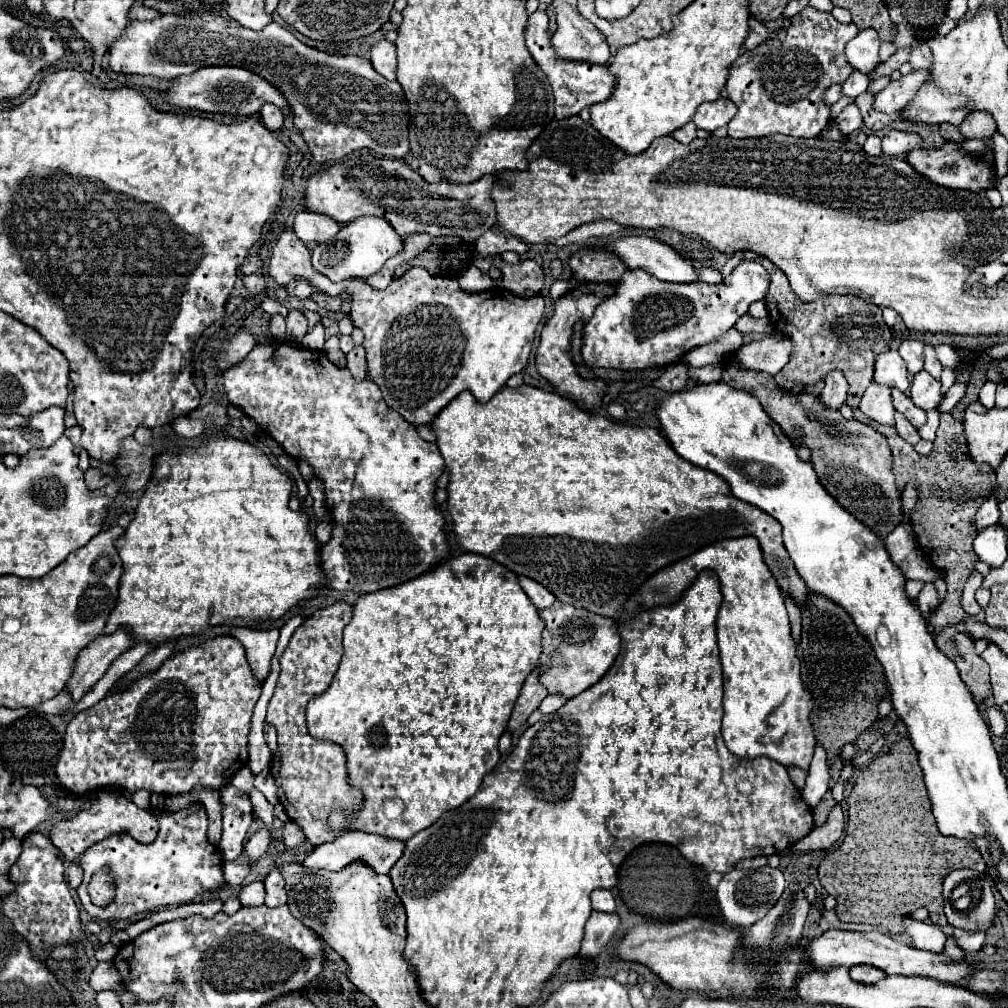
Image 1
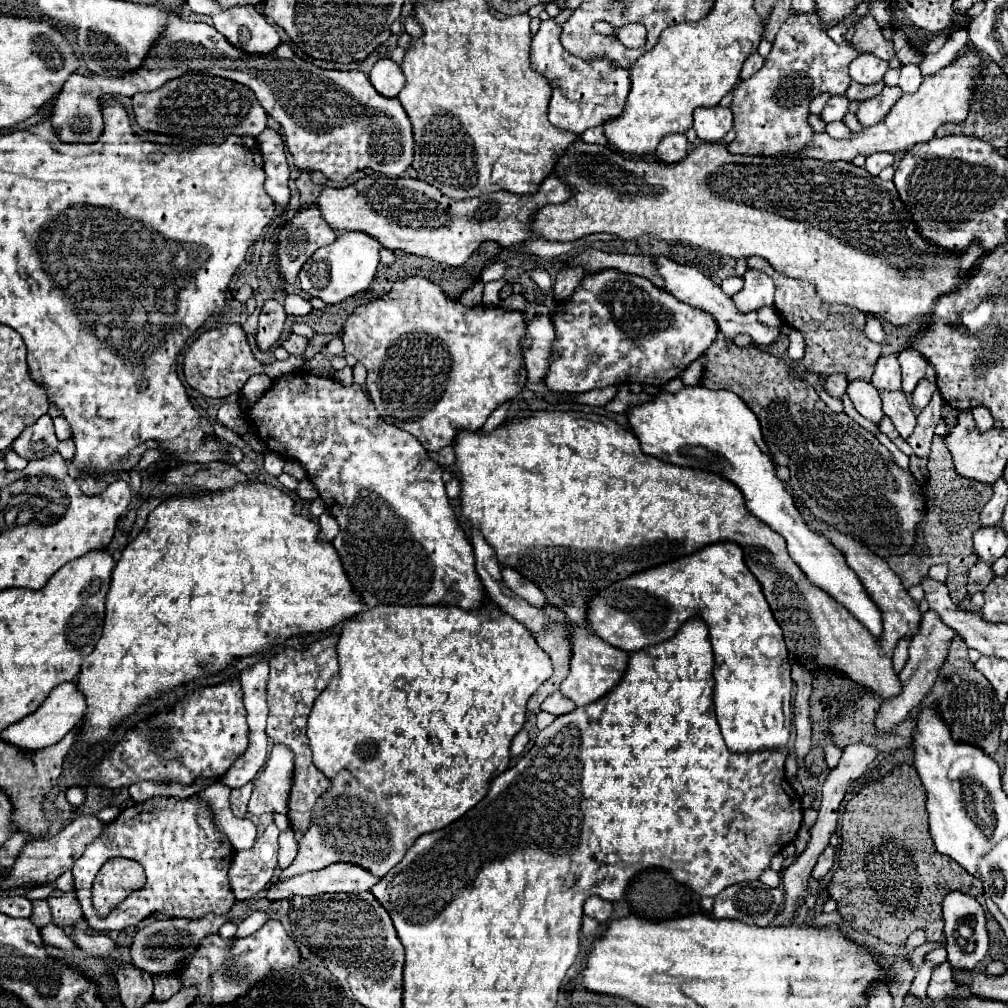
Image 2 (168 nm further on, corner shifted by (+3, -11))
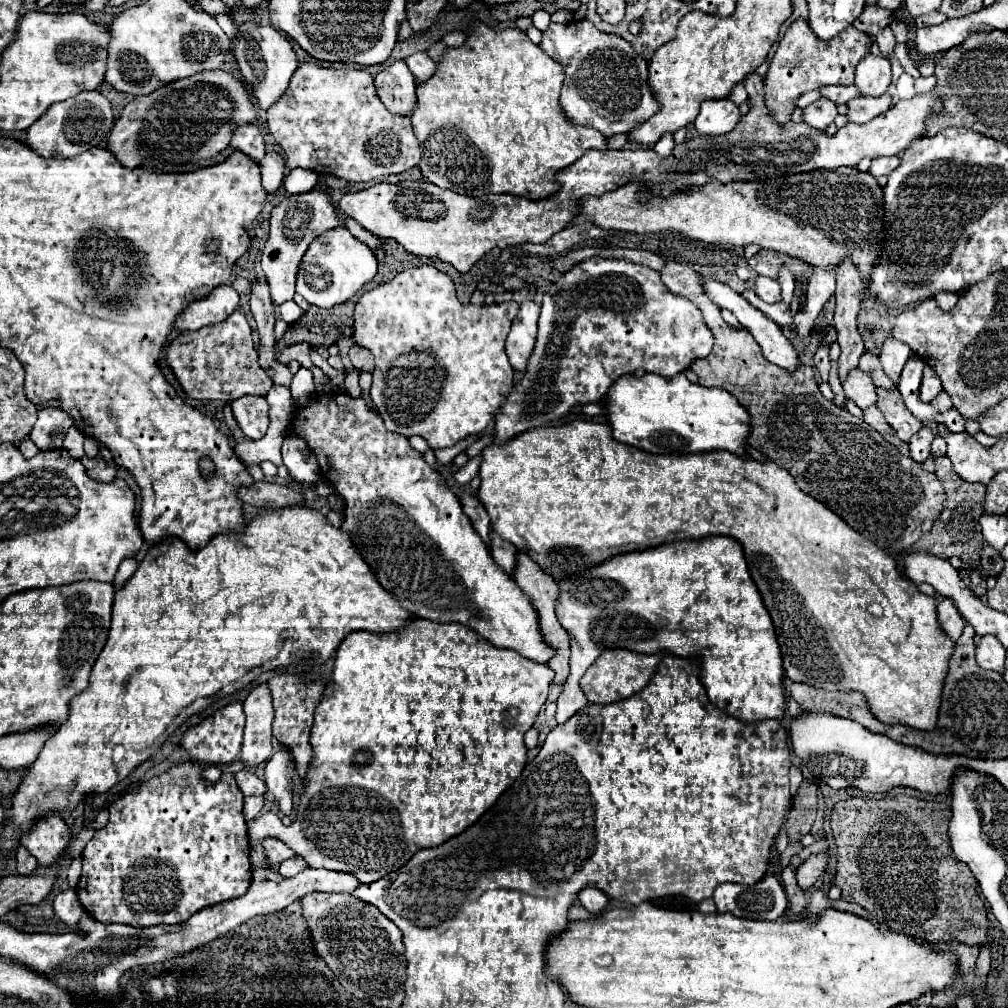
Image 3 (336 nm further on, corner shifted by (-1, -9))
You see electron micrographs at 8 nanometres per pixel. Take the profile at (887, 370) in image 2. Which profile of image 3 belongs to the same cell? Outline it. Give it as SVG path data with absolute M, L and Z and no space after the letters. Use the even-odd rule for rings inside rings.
M888 338L884 344L882 344L882 350L880 350L880 362L884 366L884 372L892 378L892 382L896 384L900 380L900 374L902 374L902 368L906 364L906 360L912 356L912 350L904 344L904 342L898 342L894 338Z

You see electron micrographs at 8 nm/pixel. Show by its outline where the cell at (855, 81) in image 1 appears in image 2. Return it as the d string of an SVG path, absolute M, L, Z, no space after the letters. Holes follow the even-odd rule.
M830 96L830 100L826 102L826 106L820 112L822 122L834 122L834 120L842 120L848 112L848 100L844 100L844 96Z

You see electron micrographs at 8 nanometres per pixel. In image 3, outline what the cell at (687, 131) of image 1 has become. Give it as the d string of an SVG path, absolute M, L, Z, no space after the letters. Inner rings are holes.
M664 134L658 142L656 142L656 146L654 146L654 150L662 156L662 158L668 158L668 156L672 156L672 152L674 152L674 134Z

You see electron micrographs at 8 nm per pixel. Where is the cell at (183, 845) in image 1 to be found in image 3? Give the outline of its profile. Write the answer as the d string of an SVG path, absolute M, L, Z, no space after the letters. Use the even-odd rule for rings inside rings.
M186 762L180 766L170 768L168 772L154 776L152 780L148 780L146 784L142 784L140 788L124 794L122 798L118 798L112 806L110 806L110 820L102 830L96 830L94 838L86 844L84 854L82 854L82 876L80 882L76 886L78 898L82 902L82 906L86 908L86 912L96 918L102 924L128 924L128 926L136 926L136 928L144 928L144 926L156 926L156 924L178 924L188 920L192 914L196 914L202 908L226 902L226 900L234 900L242 894L246 894L250 880L252 880L252 866L248 860L248 838L246 838L246 820L242 814L242 792L236 786L236 780L232 774L222 774L222 778L218 782L206 782L200 780L200 772L202 768L198 764Z

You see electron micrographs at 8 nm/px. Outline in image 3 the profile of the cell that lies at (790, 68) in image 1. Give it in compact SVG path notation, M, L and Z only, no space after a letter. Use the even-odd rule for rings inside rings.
M794 20L778 44L778 50L770 60L770 68L764 76L764 104L768 114L784 126L792 120L792 112L800 94L830 84L854 84L854 68L870 52L870 46L870 36L852 26L832 40L820 40L816 34L812 34L808 20Z

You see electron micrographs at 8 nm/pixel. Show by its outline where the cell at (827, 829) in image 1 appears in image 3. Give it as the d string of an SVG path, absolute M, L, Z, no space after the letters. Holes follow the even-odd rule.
M828 852L812 854L808 860L804 860L804 862L798 866L798 870L796 870L798 884L800 884L804 890L810 888L810 886L814 886L816 880L820 878L820 874L826 870L828 860L830 860L830 854L828 854Z

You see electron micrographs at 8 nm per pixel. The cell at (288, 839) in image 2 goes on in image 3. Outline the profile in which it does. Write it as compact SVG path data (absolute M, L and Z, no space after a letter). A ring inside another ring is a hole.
M294 856L294 858L288 858L288 860L280 862L278 872L280 872L280 876L290 878L290 876L296 876L296 874L298 874L300 870L304 870L304 868L306 868L306 862L304 862L300 856Z

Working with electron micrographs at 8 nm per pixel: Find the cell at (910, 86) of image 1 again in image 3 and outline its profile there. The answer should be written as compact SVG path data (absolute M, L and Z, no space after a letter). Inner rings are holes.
M886 92L880 98L868 98L860 96L848 102L848 120L854 124L864 124L870 122L872 118L884 114L892 106L892 96Z

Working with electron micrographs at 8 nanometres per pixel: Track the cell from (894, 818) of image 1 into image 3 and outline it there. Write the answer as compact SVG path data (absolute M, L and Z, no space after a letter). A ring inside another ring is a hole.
M886 794L882 798L850 798L846 802L838 802L834 804L832 808L832 816L830 816L830 826L832 826L832 832L834 832L834 840L836 840L836 846L838 846L838 866L836 866L836 886L842 890L842 900L846 902L856 902L860 904L864 910L868 910L872 914L872 918L886 926L888 930L892 932L902 932L902 934L908 934L908 936L914 936L924 942L952 942L952 940L958 940L958 942L964 942L968 946L974 946L974 944L984 944L986 942L986 934L988 934L988 918L986 918L986 908L984 908L984 902L980 900L978 896L978 882L976 878L972 876L972 872L968 870L966 864L958 862L952 852L950 852L950 844L948 844L948 834L946 834L946 824L948 824L948 818L950 818L950 808L948 804L940 804L940 802L932 802L932 800L920 800L920 798L914 798L914 796L904 796L904 794Z

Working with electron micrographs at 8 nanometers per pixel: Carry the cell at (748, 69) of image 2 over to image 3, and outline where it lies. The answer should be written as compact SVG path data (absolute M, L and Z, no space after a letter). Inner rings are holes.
M756 72L748 74L744 78L744 88L748 92L750 100L750 112L738 122L738 126L724 134L724 136L698 136L698 138L688 138L682 144L674 148L672 158L660 158L654 150L588 150L580 160L576 160L572 166L560 170L556 174L556 180L560 182L558 192L554 192L548 198L542 200L528 200L522 196L512 196L512 194L486 194L480 198L472 196L462 196L452 190L442 190L436 184L430 184L426 180L404 180L400 184L388 184L380 182L374 184L366 190L360 192L350 192L344 194L338 202L338 210L350 218L354 218L360 226L364 226L368 232L376 234L378 238L384 240L396 240L398 244L404 246L406 252L418 254L418 256L428 256L428 258L440 258L442 262L452 264L458 272L468 272L474 262L478 262L486 252L492 248L508 248L516 246L522 242L546 242L550 236L560 232L574 216L576 216L576 202L584 194L604 194L606 190L614 190L616 186L626 184L628 180L644 180L650 188L652 194L668 194L670 190L684 190L684 186L690 188L690 184L704 184L708 178L718 178L720 182L728 180L754 180L754 178L770 178L770 176L782 176L782 174L794 174L794 172L808 172L816 168L838 168L838 166L856 166L862 158L878 158L878 156L894 156L906 150L916 138L920 138L926 130L926 120L934 118L940 114L944 108L944 100L938 94L938 88L934 86L930 92L916 94L910 100L900 100L896 102L888 112L880 114L878 118L866 122L866 124L846 124L844 128L838 128L836 134L828 136L822 130L816 130L808 124L796 124L788 122L780 126L768 116L768 110L764 108L764 98L762 98L762 76Z

